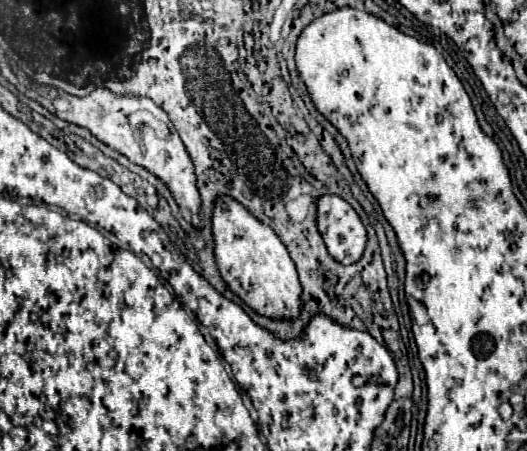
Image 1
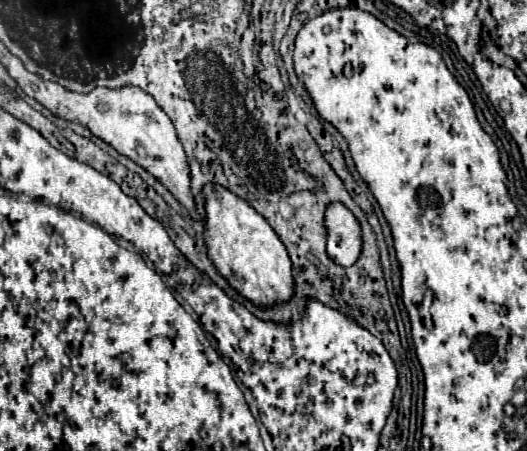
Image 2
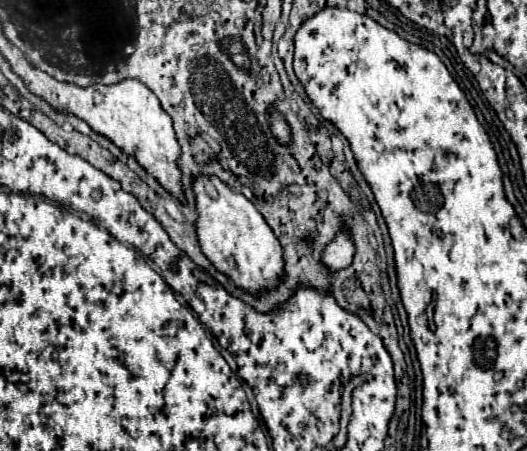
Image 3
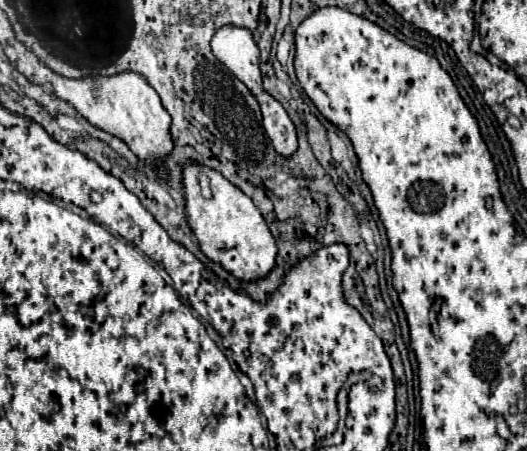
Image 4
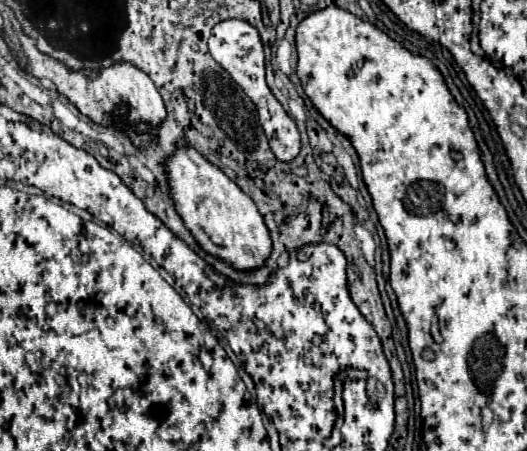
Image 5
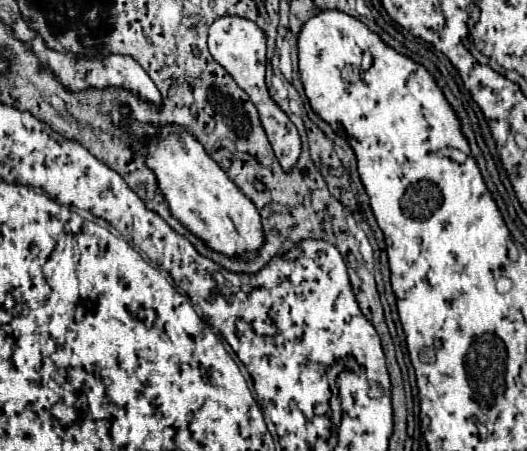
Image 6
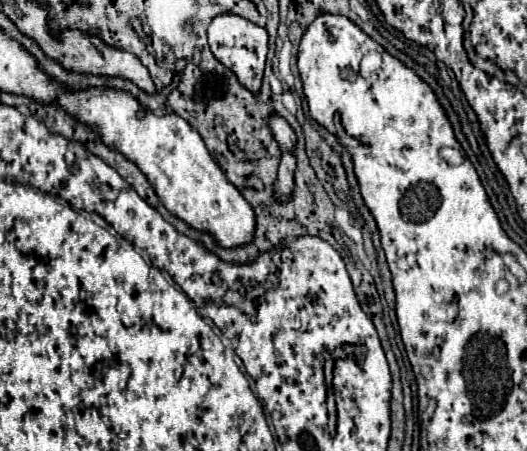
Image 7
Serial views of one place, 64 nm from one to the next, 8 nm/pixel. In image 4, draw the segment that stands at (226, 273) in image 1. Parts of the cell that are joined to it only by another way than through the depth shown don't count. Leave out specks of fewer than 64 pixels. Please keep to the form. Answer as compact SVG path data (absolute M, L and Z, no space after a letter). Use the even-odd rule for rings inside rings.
M186 160L182 164L182 188L186 198L186 218L188 224L198 238L200 250L214 262L222 264L230 274L240 280L258 280L266 276L276 264L276 242L268 230L266 220L254 206L254 202L234 184L230 184L220 172L206 168L194 160ZM206 174L210 180L212 198L206 200L202 196L198 176Z

